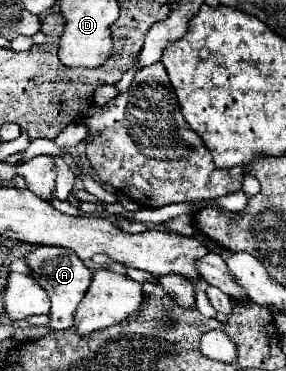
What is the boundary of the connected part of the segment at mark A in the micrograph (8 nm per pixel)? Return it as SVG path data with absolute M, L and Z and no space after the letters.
M33 246L25 262L33 270L33 278L39 278L39 284L45 288L45 292L51 298L51 312L49 312L49 328L63 330L73 326L73 314L83 300L83 294L87 292L87 286L91 284L91 270L79 260L79 256L73 250L59 248L59 246Z

